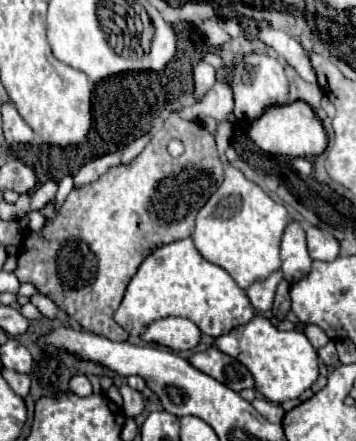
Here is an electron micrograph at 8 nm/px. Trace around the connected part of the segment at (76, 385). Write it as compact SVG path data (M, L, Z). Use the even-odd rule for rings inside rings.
M84 374L72 376L72 380L70 380L70 390L72 390L74 394L78 394L78 396L88 396L88 394L92 394L90 380L88 380Z

